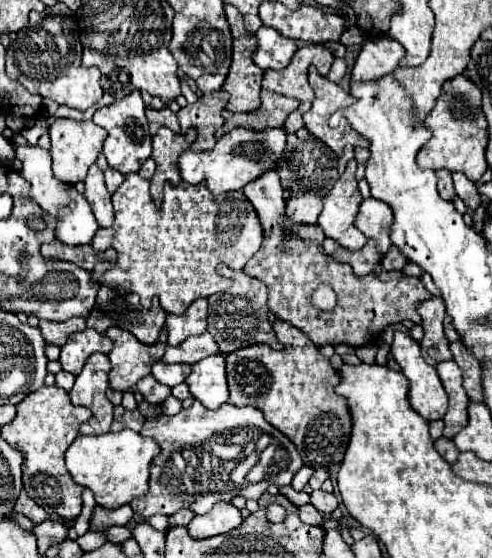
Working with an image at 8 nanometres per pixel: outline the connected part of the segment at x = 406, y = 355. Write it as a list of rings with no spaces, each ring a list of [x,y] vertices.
[[[395,331],[391,353],[403,375],[409,379],[409,403],[427,421],[441,419],[447,411],[447,393],[433,365],[425,363],[419,343],[409,335]]]

